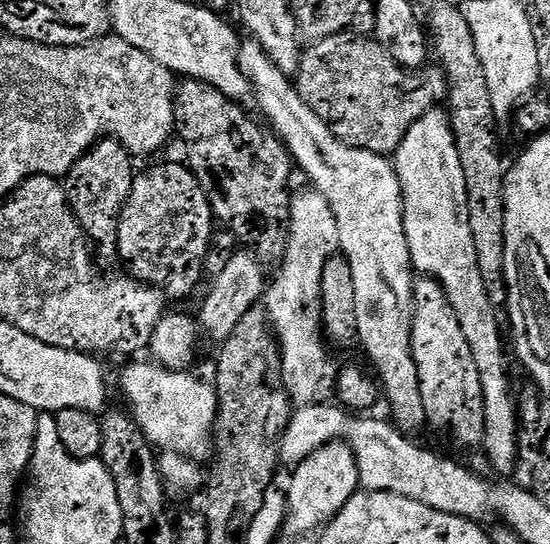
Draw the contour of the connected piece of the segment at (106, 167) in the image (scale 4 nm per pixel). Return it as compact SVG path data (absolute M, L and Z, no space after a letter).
M108 137L100 140L97 146L90 147L68 175L64 176L63 186L69 196L79 225L85 230L90 244L95 248L95 255L102 264L118 258L117 242L119 241L120 214L131 193L135 176L134 156L118 139Z

